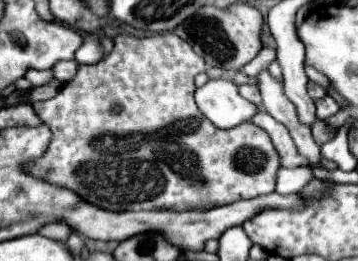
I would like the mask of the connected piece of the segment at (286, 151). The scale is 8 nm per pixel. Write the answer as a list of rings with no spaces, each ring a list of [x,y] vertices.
[[[257,111],[251,119],[251,123],[257,123],[257,127],[265,129],[281,157],[281,165],[283,167],[297,167],[297,165],[307,165],[307,159],[301,157],[295,149],[295,143],[289,135],[289,129],[285,129],[285,125],[281,125],[275,117],[271,117],[265,111]]]

